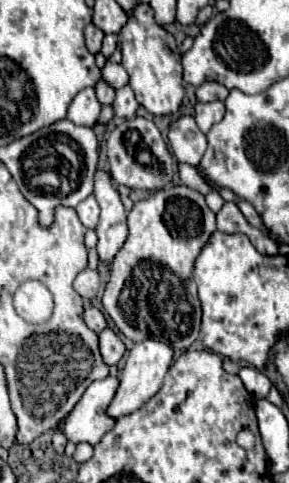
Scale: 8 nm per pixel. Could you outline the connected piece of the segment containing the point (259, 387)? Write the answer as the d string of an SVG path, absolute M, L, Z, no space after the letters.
M241 368L239 370L239 378L243 380L243 386L247 388L249 394L253 394L255 398L265 398L269 394L271 382L267 380L267 376L263 372L259 372L257 368Z

